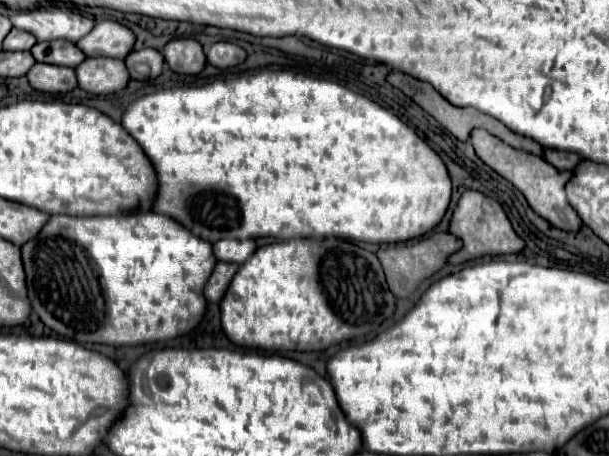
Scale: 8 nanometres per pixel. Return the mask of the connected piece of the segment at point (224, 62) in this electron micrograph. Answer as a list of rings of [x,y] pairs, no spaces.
[[[215,43],[209,51],[207,51],[207,61],[219,69],[229,69],[235,67],[239,63],[243,63],[247,59],[247,53],[233,43]]]

